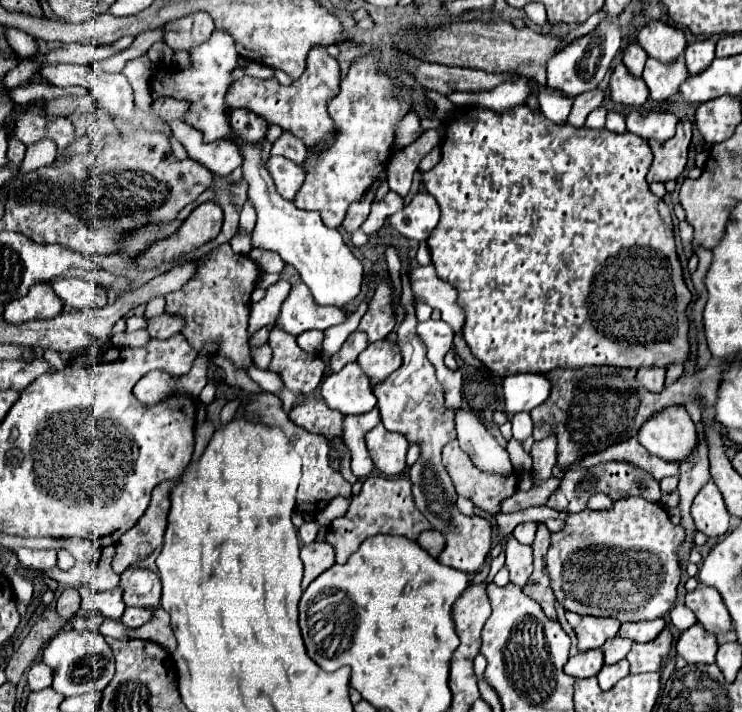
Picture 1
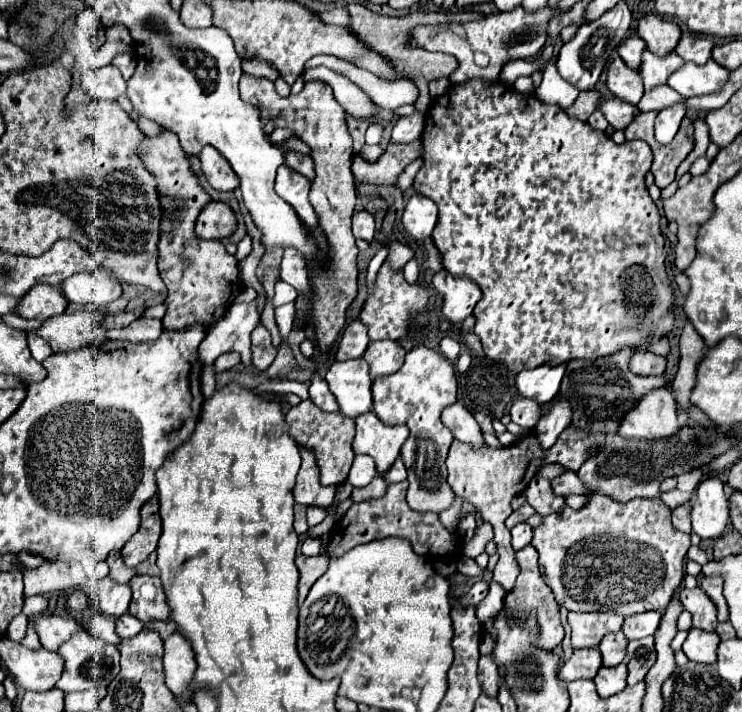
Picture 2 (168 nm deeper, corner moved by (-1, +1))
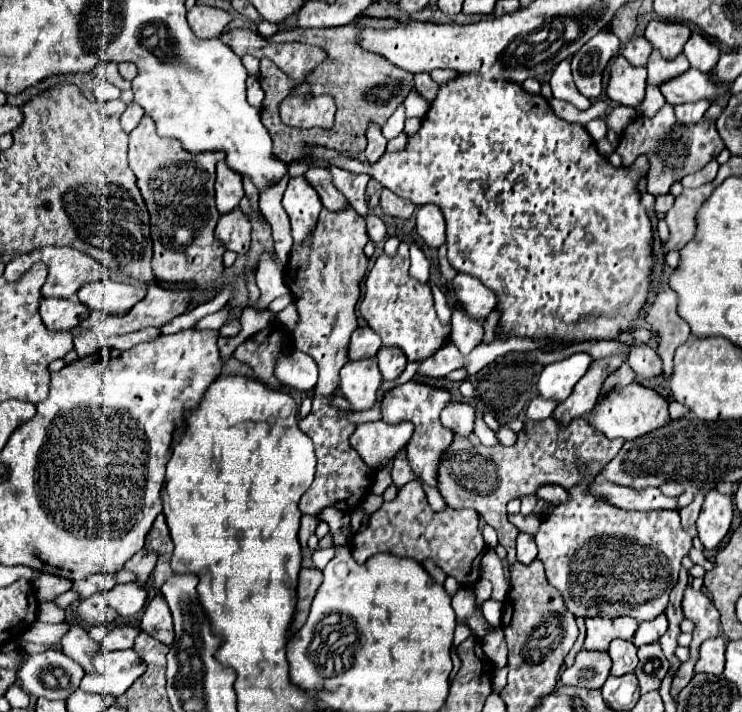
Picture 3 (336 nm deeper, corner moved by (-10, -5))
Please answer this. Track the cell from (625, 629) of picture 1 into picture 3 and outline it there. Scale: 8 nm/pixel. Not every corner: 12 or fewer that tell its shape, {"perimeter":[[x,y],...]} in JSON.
{"perimeter":[[666,614],[640,622],[632,638],[636,646],[656,642],[668,630]]}

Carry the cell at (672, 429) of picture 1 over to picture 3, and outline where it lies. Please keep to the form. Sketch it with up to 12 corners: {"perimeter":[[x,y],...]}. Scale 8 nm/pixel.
{"perimeter":[[632,382],[608,392],[588,420],[634,440],[670,422],[668,398]]}

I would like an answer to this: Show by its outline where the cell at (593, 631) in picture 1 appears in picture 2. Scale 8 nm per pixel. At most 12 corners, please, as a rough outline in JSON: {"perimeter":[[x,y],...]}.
{"perimeter":[[569,612],[573,648],[599,646],[619,632],[619,614]]}

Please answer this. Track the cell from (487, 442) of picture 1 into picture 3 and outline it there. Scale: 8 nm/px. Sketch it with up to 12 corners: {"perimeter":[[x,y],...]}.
{"perimeter":[[450,402],[440,414],[456,436],[472,434],[474,408]]}

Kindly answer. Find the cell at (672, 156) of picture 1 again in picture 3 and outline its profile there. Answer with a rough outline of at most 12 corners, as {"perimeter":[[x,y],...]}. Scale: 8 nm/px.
{"perimeter":[[670,104],[638,116],[618,152],[650,158],[648,192],[702,170],[724,150],[712,120],[680,124]]}

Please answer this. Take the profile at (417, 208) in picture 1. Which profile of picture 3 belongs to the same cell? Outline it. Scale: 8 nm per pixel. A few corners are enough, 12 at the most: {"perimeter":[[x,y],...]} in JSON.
{"perimeter":[[436,204],[416,212],[416,234],[432,248],[444,244],[444,216]]}

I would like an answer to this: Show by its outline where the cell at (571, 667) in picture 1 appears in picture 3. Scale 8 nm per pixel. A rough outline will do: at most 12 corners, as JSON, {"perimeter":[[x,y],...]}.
{"perimeter":[[582,650],[560,682],[602,688],[610,676],[608,652]]}

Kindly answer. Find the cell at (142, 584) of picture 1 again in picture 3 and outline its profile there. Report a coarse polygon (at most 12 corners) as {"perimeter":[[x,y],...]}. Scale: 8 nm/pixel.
{"perimeter":[[156,594],[142,616],[142,632],[172,644],[174,626],[166,600]]}

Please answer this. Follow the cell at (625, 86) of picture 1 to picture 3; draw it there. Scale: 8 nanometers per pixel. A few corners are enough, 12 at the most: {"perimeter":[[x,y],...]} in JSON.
{"perimeter":[[624,56],[612,64],[606,94],[638,108],[646,96],[646,68]]}

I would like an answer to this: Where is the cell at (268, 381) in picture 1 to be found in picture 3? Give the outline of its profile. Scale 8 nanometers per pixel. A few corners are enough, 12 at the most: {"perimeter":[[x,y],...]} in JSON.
{"perimeter":[[270,254],[260,258],[256,312],[266,312],[272,300],[290,294],[282,264]]}

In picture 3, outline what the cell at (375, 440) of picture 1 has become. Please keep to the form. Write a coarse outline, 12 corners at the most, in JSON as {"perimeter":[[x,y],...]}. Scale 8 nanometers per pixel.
{"perimeter":[[366,422],[350,442],[374,470],[406,448],[414,424]]}

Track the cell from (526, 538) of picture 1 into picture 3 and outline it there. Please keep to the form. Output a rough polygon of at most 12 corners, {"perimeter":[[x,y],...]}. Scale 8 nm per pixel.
{"perimeter":[[518,534],[518,562],[530,564],[538,554],[534,536]]}

